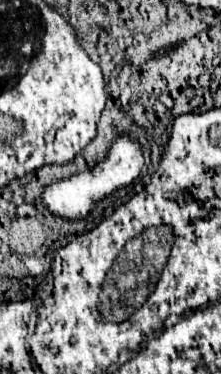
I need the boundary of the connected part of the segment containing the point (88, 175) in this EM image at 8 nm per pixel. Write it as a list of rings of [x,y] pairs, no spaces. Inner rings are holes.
[[[121,135],[113,141],[107,157],[93,169],[93,171],[85,171],[79,175],[73,175],[71,179],[65,181],[57,181],[49,187],[45,187],[43,191],[43,203],[45,207],[53,213],[59,215],[63,219],[81,219],[87,217],[95,203],[105,199],[109,193],[117,191],[119,187],[129,185],[133,179],[139,177],[143,167],[143,155],[141,155],[141,147],[137,141],[133,141],[129,135]]]

